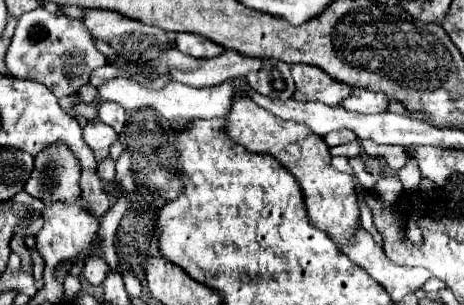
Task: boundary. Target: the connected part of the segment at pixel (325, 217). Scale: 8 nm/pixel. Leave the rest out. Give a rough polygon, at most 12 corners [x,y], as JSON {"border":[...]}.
{"border":[[235,96],[225,132],[273,156],[301,186],[311,224],[337,246],[359,226],[349,174],[329,146]]}

